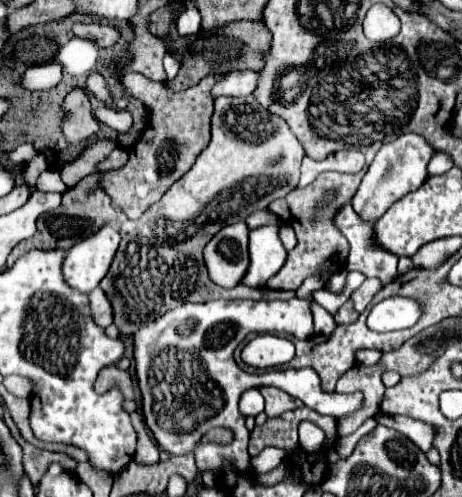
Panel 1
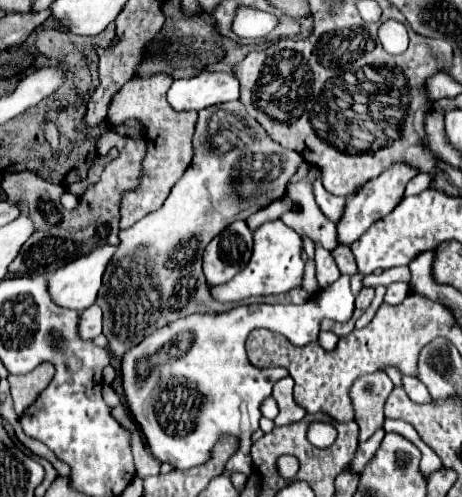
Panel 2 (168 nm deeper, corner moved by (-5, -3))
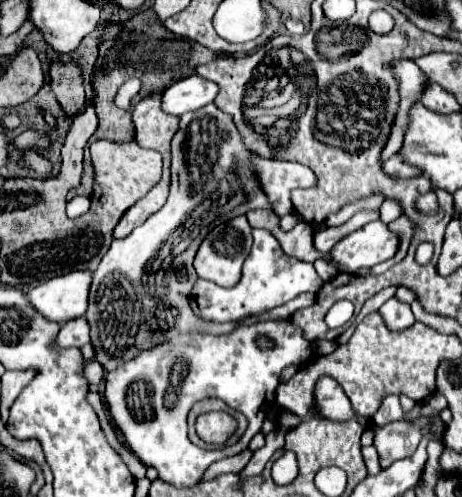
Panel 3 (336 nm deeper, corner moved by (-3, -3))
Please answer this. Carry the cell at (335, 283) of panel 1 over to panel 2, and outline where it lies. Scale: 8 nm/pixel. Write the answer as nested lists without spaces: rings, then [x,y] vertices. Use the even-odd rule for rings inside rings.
[[[341,276],[317,296],[309,298],[309,302],[287,306],[241,304],[227,312],[191,314],[155,330],[141,344],[127,350],[121,364],[123,388],[129,410],[145,434],[151,454],[159,462],[169,462],[179,470],[187,470],[203,464],[217,438],[227,432],[241,438],[241,448],[227,460],[225,472],[251,476],[251,434],[259,428],[259,404],[271,396],[275,382],[289,372],[283,367],[259,369],[250,364],[245,354],[249,332],[253,328],[277,330],[293,345],[305,346],[317,340],[323,318],[337,322],[351,318],[353,300],[349,276]],[[141,360],[145,360],[143,374],[137,372]]]

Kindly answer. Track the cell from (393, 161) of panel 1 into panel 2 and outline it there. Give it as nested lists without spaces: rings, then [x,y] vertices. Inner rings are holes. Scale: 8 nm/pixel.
[[[395,162],[393,166],[389,166],[387,170],[383,170],[377,178],[369,180],[357,194],[353,194],[347,200],[347,210],[343,214],[343,222],[339,222],[337,226],[337,242],[339,244],[351,244],[355,242],[359,236],[363,236],[363,232],[377,222],[379,218],[385,218],[401,200],[405,194],[405,186],[411,178],[415,178],[419,174],[419,170],[407,162]]]

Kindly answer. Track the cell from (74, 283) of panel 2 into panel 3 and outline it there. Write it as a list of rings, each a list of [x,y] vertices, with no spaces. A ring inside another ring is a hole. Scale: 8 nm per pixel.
[[[69,272],[31,288],[27,300],[47,320],[65,324],[85,314],[89,282],[91,272]]]

